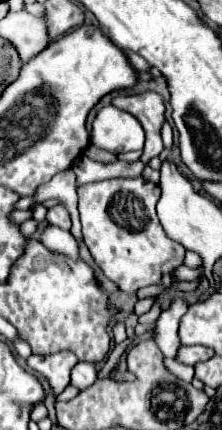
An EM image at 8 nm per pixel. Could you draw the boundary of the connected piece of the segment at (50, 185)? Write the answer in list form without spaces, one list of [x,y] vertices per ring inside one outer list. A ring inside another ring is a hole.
[[[66,169],[66,171],[58,173],[56,177],[52,177],[48,183],[40,185],[40,187],[34,191],[32,197],[34,197],[34,203],[38,203],[38,197],[40,197],[40,203],[46,201],[46,199],[56,199],[56,201],[60,201],[60,203],[70,211],[72,219],[70,232],[77,241],[83,241],[77,209],[76,175],[74,175],[72,169]]]

